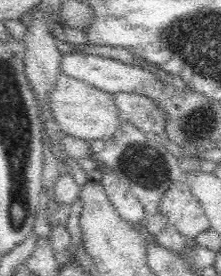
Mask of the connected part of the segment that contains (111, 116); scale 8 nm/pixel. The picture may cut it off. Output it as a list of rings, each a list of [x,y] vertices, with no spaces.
[[[58,73],[56,81],[54,81],[54,89],[48,95],[48,105],[52,112],[52,118],[61,129],[62,135],[80,138],[88,142],[94,141],[94,139],[103,139],[107,142],[112,139],[114,133],[118,133],[122,129],[124,119],[118,114],[114,96],[101,89],[96,89],[76,77]]]

